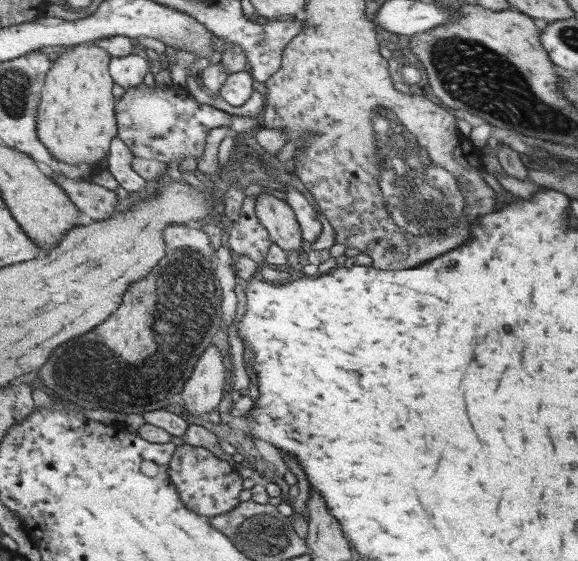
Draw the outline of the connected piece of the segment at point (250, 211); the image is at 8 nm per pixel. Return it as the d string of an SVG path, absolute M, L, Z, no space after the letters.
M257 195L246 197L239 222L231 222L232 226L227 230L229 235L227 247L233 254L250 257L249 259L253 259L256 263L265 265L273 243L268 230L257 218L258 200Z

